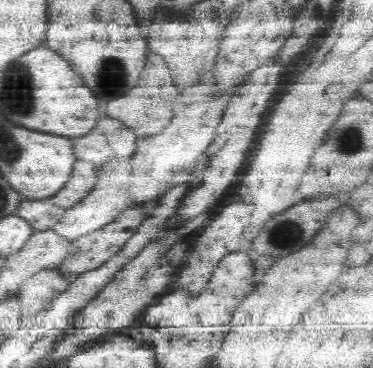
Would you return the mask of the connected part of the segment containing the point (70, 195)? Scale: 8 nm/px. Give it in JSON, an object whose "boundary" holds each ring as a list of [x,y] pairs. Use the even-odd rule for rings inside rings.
{"boundary":[[[77,160],[74,164],[73,174],[71,174],[67,184],[52,196],[53,203],[68,209],[73,204],[81,202],[95,186],[95,170],[87,172],[83,166],[83,161]]]}

